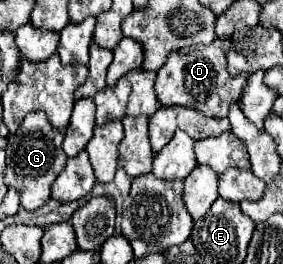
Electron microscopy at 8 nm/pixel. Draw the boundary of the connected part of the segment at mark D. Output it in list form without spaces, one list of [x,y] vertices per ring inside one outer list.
[[[215,39],[211,45],[199,45],[199,47],[189,47],[171,53],[167,63],[157,71],[157,81],[155,81],[155,93],[161,105],[171,107],[171,105],[181,105],[195,109],[203,113],[205,117],[227,117],[229,107],[239,101],[243,87],[247,83],[245,77],[231,77],[227,73],[225,65],[225,55],[231,47],[231,41],[225,39]]]

